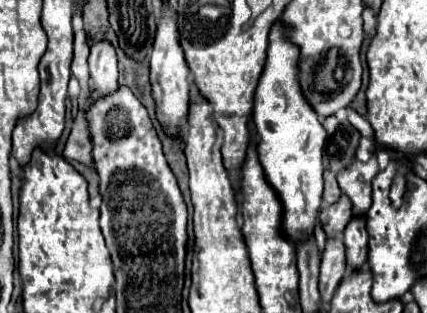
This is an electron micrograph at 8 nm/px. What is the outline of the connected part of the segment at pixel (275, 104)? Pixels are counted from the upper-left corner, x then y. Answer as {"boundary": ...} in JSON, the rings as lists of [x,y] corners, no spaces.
{"boundary":[[[281,20],[269,30],[267,60],[255,90],[253,120],[259,134],[257,150],[261,166],[267,182],[273,184],[283,202],[283,232],[293,242],[303,240],[313,232],[315,214],[323,202],[321,154],[327,134],[309,102],[301,98],[301,86],[297,86],[297,46],[285,38],[285,26],[281,26]]]}

